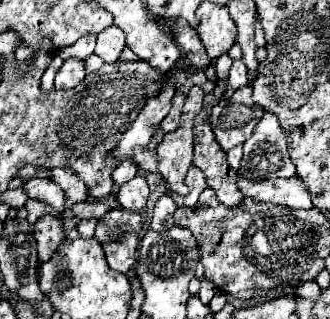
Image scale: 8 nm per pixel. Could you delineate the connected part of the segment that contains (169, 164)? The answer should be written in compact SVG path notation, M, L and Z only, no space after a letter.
M193 85L189 95L185 97L183 113L181 113L181 123L179 127L169 133L157 147L157 163L159 163L159 173L167 179L167 183L179 191L187 193L189 189L183 185L183 179L187 175L187 169L191 167L193 161L193 119L201 111L203 105L203 89L199 85Z

